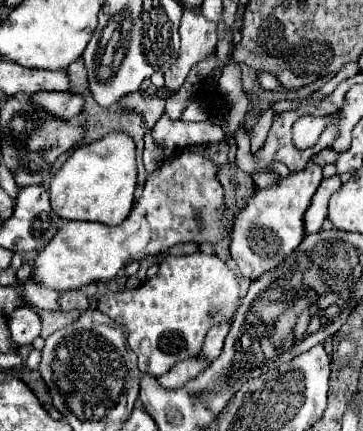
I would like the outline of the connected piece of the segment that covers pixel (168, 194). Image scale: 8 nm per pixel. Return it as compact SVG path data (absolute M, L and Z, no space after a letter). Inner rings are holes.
M177 152L173 160L163 162L155 172L147 176L147 182L143 186L141 198L127 216L127 220L119 226L105 226L99 222L65 222L63 228L53 236L53 240L37 254L33 262L31 276L37 284L41 284L47 290L57 290L57 292L67 292L67 290L77 290L85 284L91 282L107 282L115 278L115 274L129 264L131 260L143 260L145 256L155 256L161 252L167 252L173 244L179 242L221 242L229 238L227 230L227 220L223 216L223 188L217 180L217 170L219 166L213 164L209 158L197 152ZM195 214L201 214L201 222L195 218Z

